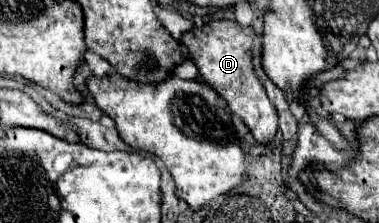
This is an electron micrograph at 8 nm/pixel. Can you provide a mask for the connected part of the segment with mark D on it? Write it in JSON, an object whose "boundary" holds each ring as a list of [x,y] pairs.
{"boundary":[[[210,20],[202,28],[192,28],[182,34],[182,44],[188,50],[190,60],[196,64],[200,72],[200,80],[212,86],[232,110],[234,116],[240,116],[248,126],[250,134],[260,144],[268,144],[278,132],[278,116],[274,104],[268,100],[260,80],[254,74],[250,46],[254,40],[254,30],[248,26],[240,26],[232,20]]]}

